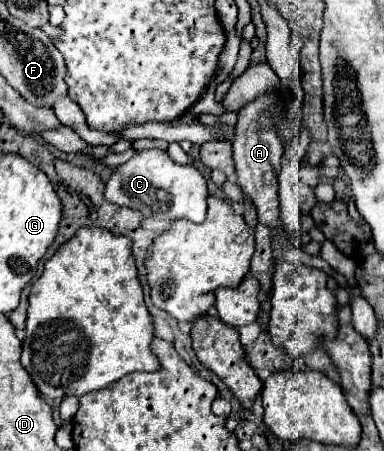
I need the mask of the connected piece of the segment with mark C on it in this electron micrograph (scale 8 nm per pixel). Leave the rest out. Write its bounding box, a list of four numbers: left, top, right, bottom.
[104,150,206,224]

